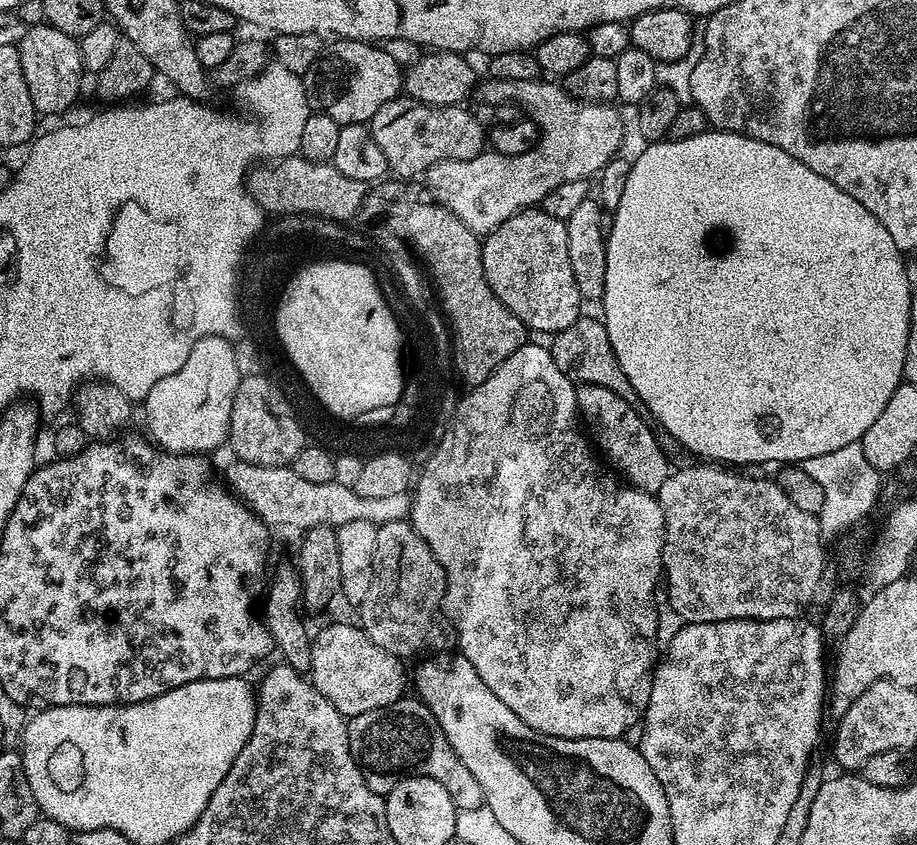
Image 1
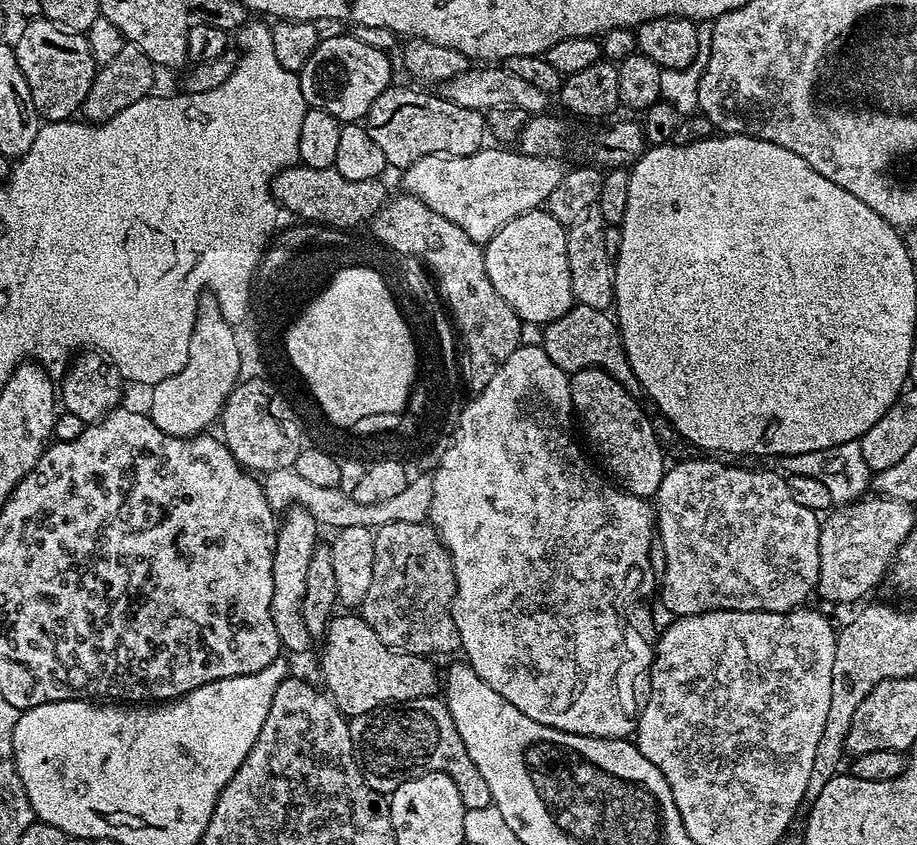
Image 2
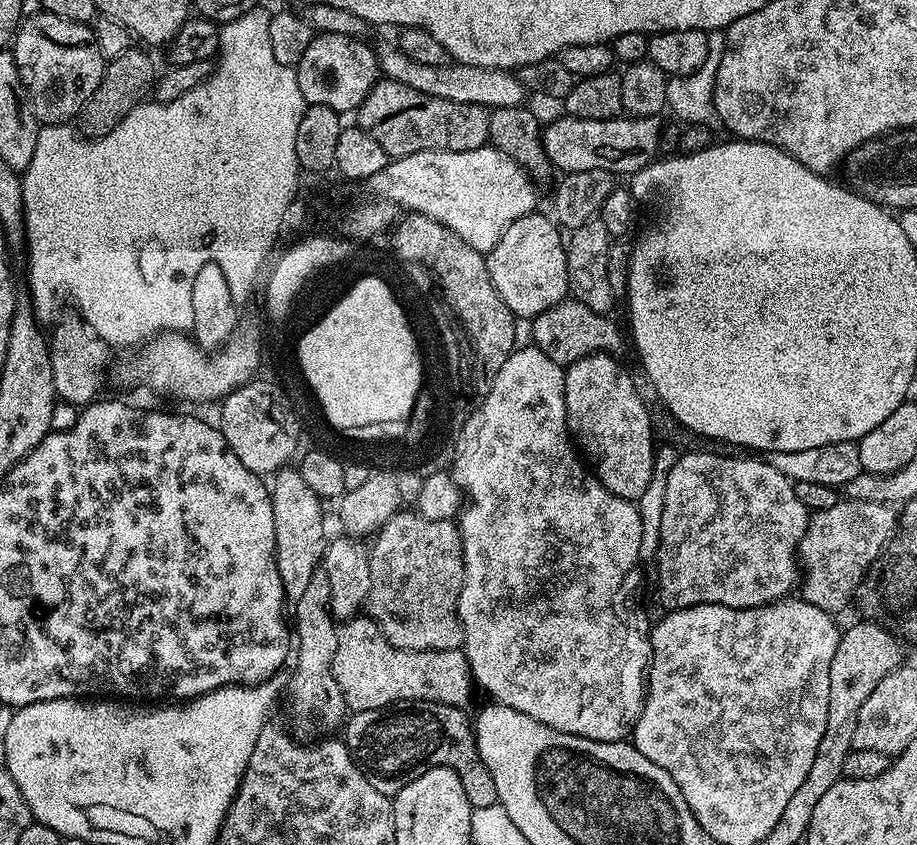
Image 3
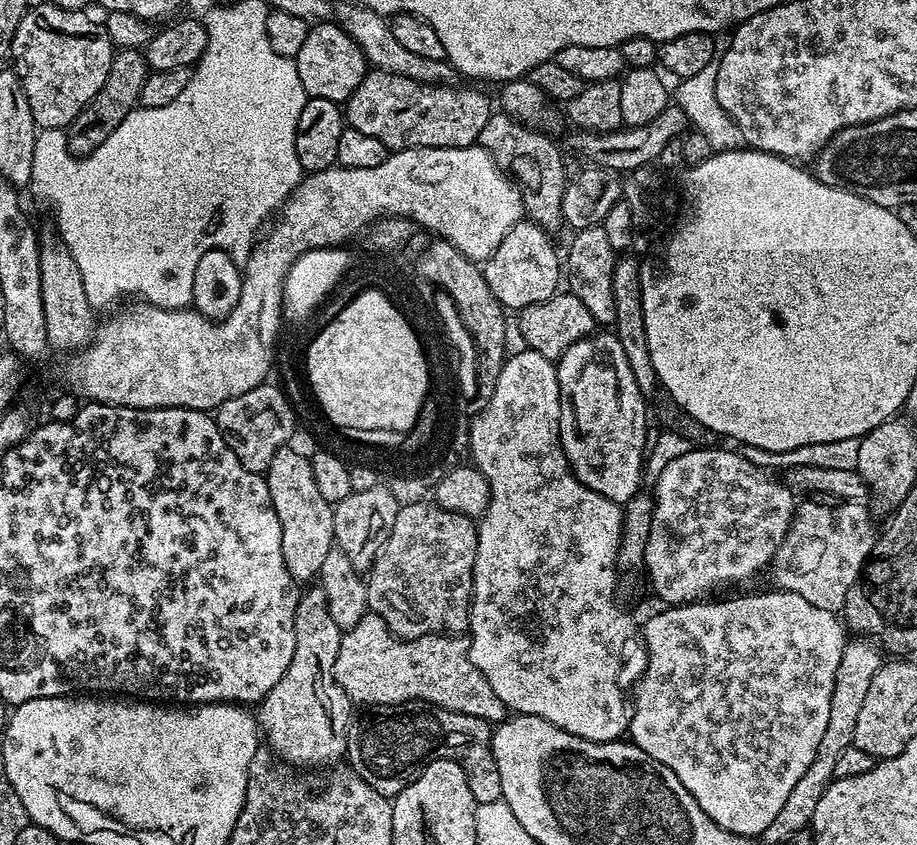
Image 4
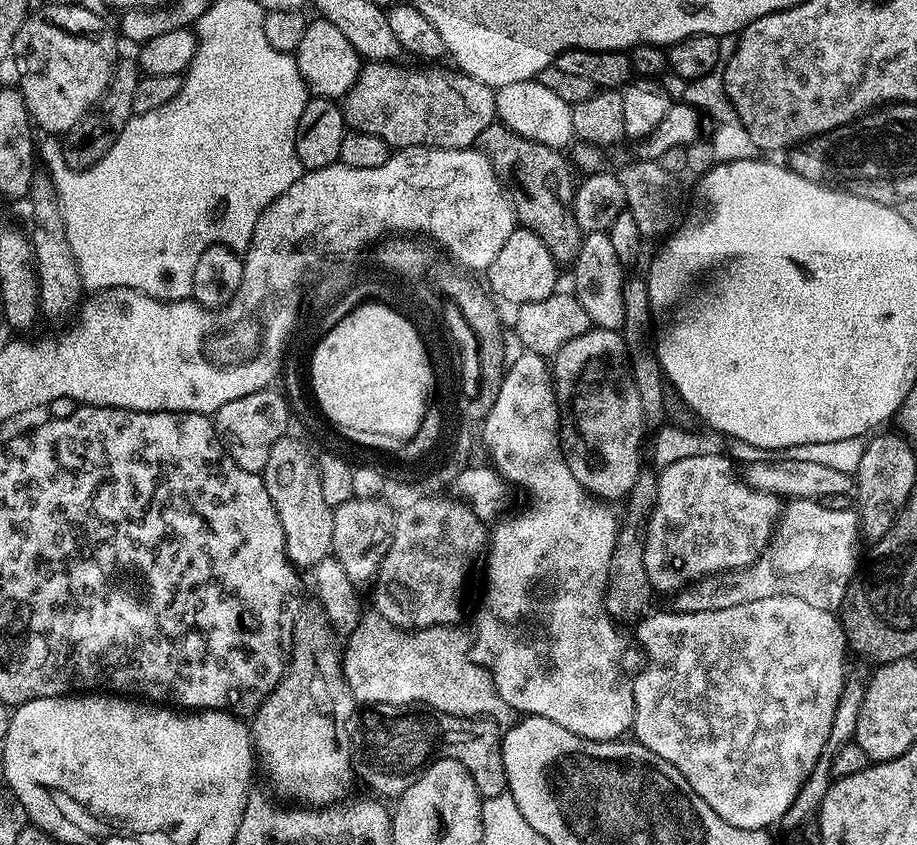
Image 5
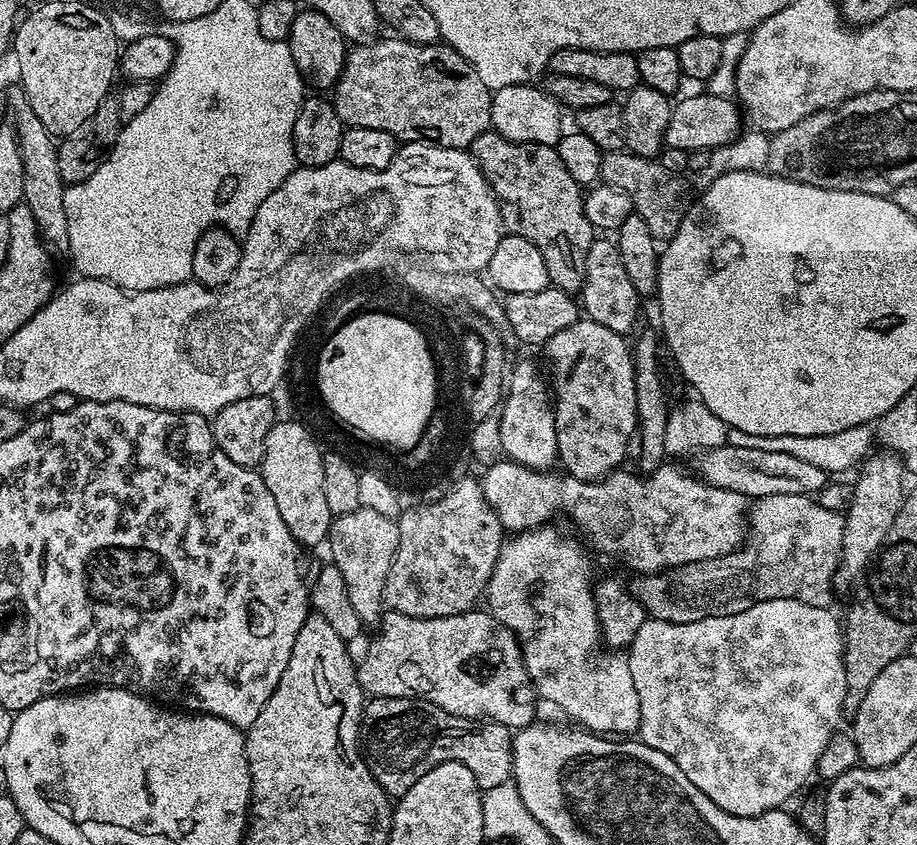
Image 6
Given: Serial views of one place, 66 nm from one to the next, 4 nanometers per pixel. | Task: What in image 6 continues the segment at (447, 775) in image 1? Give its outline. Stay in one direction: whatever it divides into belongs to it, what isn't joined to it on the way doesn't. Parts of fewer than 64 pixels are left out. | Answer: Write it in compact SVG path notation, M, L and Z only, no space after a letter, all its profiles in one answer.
M377 696L369 699L367 703L365 703L364 718L360 725L360 738L358 743L362 749L364 760L368 764L368 768L374 774L374 778L384 787L385 792L388 793L389 797L399 798L404 795L406 790L410 790L410 786L414 786L414 782L418 782L418 778L422 778L422 774L426 774L434 766L438 766L442 762L462 762L462 766L466 766L470 770L470 774L474 774L476 787L481 790L498 788L507 785L510 777L512 776L513 739L513 733L506 726L485 722L483 720L467 720L458 714L450 714L446 710L442 710L438 706L434 706L428 700L417 700L411 696Z

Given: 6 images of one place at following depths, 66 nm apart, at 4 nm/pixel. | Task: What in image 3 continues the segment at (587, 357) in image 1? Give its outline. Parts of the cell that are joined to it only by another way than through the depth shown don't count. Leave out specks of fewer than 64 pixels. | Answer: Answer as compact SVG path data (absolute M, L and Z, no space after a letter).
M565 298L561 304L554 305L550 310L531 317L532 340L531 343L539 348L546 358L550 358L561 366L567 366L578 362L584 356L590 356L594 352L619 353L624 340L620 337L620 328L612 321L611 315L590 310L582 302Z

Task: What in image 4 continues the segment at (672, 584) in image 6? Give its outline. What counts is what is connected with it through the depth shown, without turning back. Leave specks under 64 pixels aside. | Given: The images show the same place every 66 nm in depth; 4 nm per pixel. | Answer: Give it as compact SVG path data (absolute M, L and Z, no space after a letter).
M813 502L801 503L784 541L778 545L776 555L772 557L770 573L772 572L772 580L776 583L773 585L781 592L797 592L799 596L806 598L806 602L820 607L821 610L843 613L846 594L860 577L878 539L878 528L872 525L872 519L873 513L860 502L837 502L833 508Z

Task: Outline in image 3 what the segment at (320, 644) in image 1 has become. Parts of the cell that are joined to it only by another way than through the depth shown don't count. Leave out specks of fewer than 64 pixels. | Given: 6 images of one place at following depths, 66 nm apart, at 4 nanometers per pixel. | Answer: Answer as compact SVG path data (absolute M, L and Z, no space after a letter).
M357 614L339 625L332 673L352 712L378 710L413 700L464 706L474 689L472 671L461 649L415 652L396 648L367 614Z

